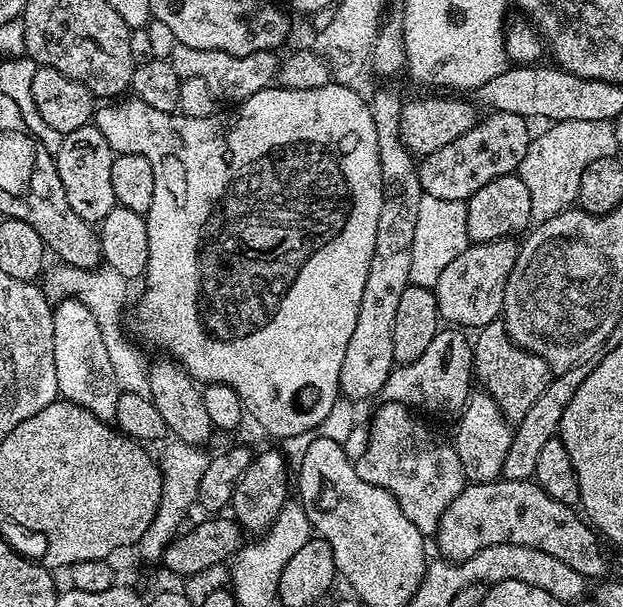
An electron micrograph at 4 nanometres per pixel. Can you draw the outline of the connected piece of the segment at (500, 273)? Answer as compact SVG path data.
M509 237L468 244L467 249L461 251L461 255L457 255L457 259L453 259L453 263L445 267L445 271L441 271L441 279L437 279L435 284L440 318L467 331L478 331L483 326L500 320L505 287L517 263L518 254L519 245Z

